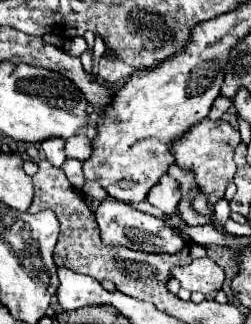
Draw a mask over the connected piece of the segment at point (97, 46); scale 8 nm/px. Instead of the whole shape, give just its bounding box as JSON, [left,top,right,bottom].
[91,34,106,80]

